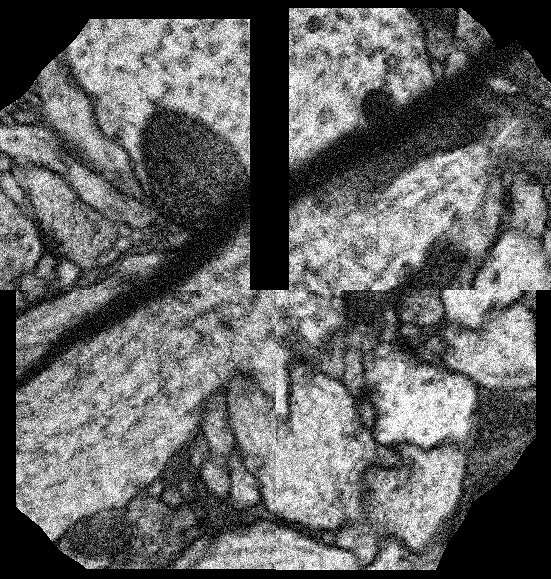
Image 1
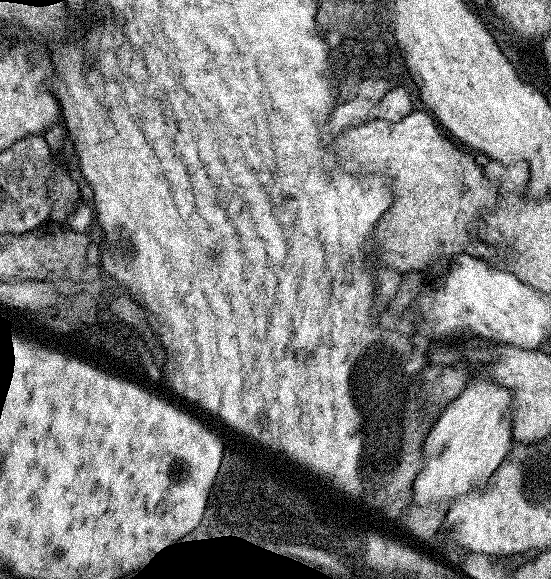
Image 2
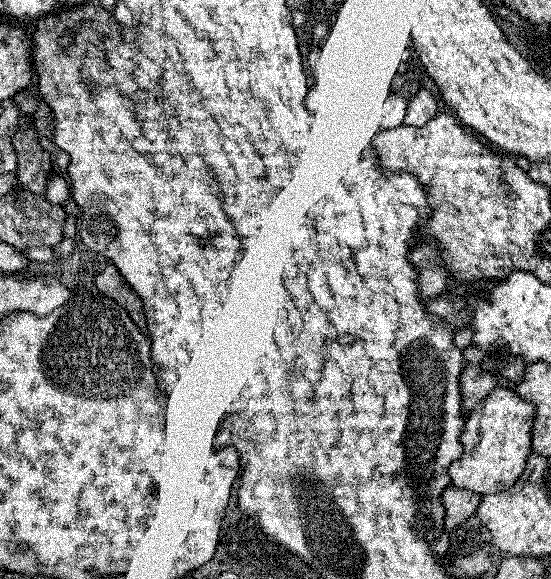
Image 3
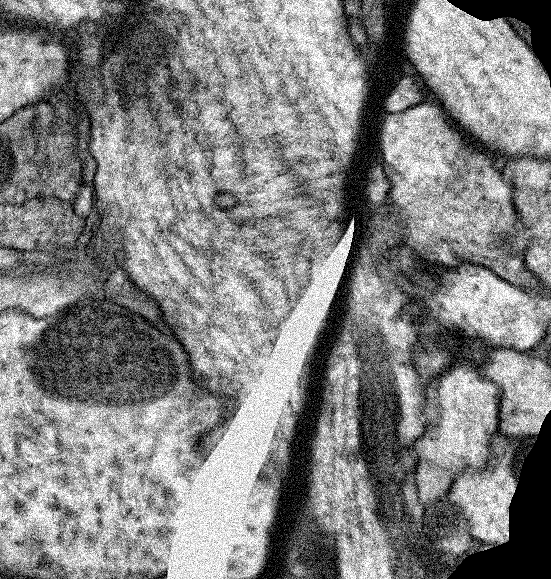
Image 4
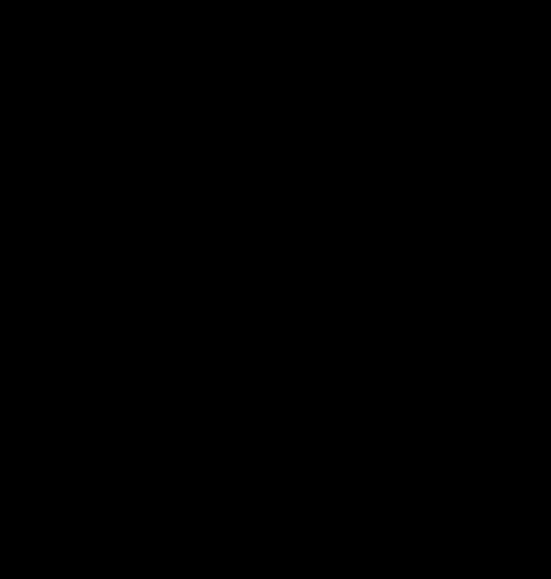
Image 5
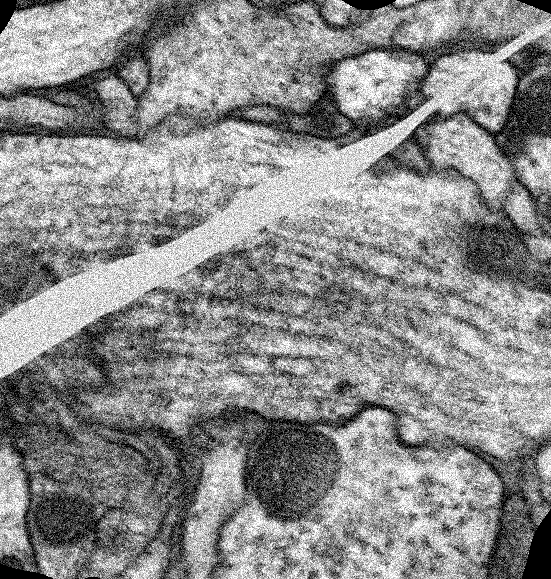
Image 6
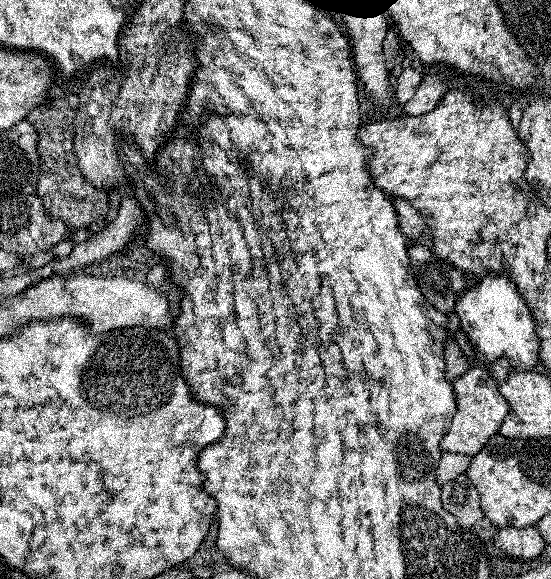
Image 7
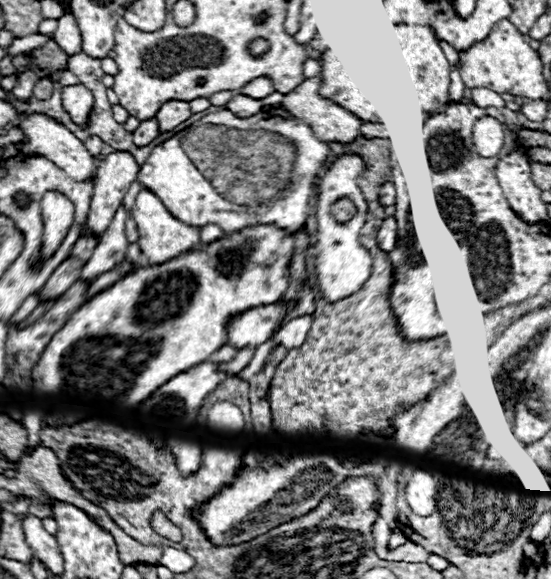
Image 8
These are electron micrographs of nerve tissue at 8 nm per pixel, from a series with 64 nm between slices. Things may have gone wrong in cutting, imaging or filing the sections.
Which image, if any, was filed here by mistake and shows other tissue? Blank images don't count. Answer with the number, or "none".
8

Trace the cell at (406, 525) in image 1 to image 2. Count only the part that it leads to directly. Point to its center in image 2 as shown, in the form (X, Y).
(533, 233)

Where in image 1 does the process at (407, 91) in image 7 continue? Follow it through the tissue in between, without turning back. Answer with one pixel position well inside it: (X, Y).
(215, 424)

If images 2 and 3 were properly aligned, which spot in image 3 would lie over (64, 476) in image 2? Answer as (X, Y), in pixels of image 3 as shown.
(29, 480)

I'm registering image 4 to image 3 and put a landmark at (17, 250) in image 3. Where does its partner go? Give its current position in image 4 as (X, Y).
(28, 256)

